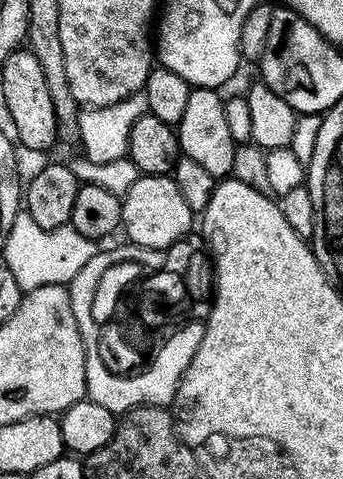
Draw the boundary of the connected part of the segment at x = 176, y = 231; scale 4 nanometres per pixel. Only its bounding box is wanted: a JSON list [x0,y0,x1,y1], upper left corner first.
[121,175,193,251]

